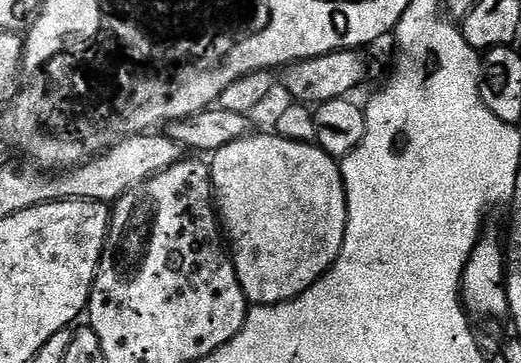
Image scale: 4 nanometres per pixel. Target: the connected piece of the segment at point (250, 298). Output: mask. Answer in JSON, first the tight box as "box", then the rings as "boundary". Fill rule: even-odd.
{"box":[209,133,347,305],"boundary":[[[248,133],[243,138],[225,145],[220,151],[214,152],[210,156],[209,166],[211,169],[213,199],[217,204],[217,215],[221,220],[222,230],[225,232],[226,242],[229,244],[231,263],[235,266],[241,289],[245,293],[248,304],[273,305],[274,303],[284,303],[290,299],[296,299],[301,293],[305,293],[305,289],[309,289],[314,285],[335,264],[335,259],[341,253],[341,245],[345,237],[347,194],[343,188],[343,172],[336,156],[325,153],[315,143],[289,141],[274,133],[268,133],[268,135],[255,134]]]}

